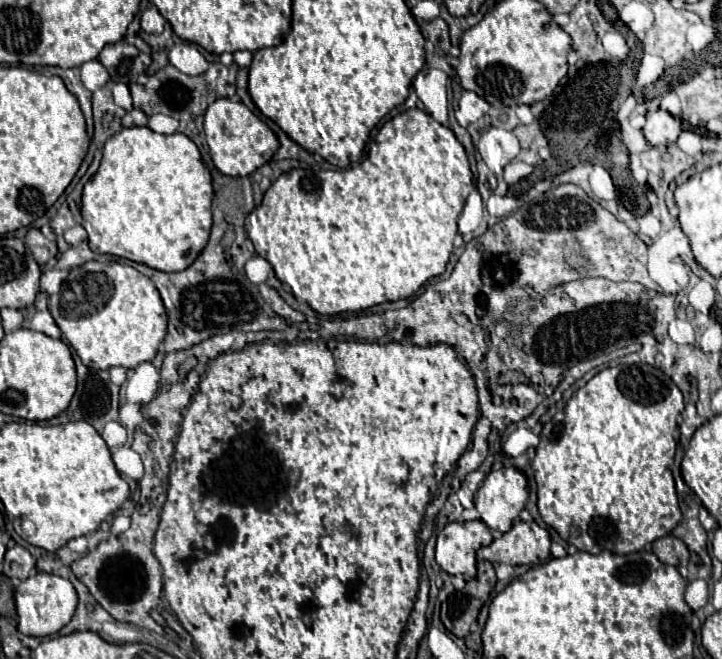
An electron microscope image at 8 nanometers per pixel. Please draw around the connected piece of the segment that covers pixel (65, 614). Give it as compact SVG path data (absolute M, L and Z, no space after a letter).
M37 572L23 580L15 590L15 606L19 614L19 632L29 636L49 636L59 632L65 624L69 624L75 608L77 608L77 592L67 578L57 574Z

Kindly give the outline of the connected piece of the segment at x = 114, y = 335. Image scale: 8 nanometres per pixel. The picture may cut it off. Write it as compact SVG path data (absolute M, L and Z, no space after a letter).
M89 260L73 268L69 278L61 286L59 302L49 304L49 310L63 334L63 340L67 340L75 348L81 362L91 370L107 370L111 366L135 368L141 362L151 362L157 354L159 344L167 336L167 310L157 286L133 266L117 260Z

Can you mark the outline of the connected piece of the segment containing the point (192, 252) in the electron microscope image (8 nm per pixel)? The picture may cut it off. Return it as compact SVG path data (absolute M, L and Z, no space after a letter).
M123 128L111 136L103 148L103 160L97 174L85 184L81 214L83 228L89 234L89 248L95 254L113 254L133 262L147 264L161 272L181 272L189 268L203 252L211 232L211 174L201 162L199 148L185 134L157 134L151 128Z

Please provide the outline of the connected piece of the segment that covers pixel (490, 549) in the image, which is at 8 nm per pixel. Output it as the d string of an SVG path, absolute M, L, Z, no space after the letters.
M517 520L509 532L493 540L489 546L477 552L477 560L489 560L493 564L539 564L551 558L551 538L545 528L535 522Z

